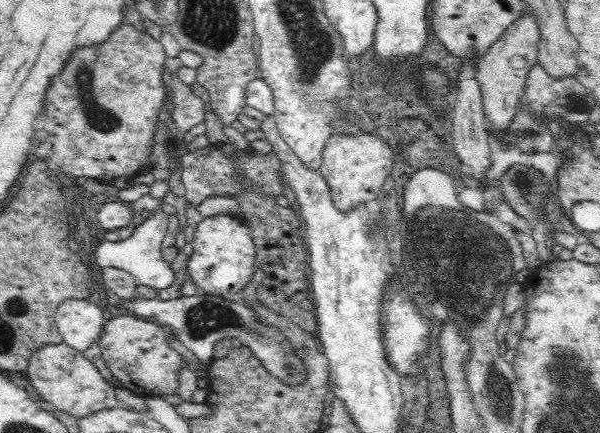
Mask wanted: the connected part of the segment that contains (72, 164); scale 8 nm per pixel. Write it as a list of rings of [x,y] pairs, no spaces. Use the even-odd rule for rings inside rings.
[[[121,24],[103,44],[79,48],[63,72],[51,78],[47,88],[47,104],[43,112],[43,130],[49,134],[52,150],[45,160],[63,173],[89,179],[114,180],[137,174],[137,168],[147,162],[149,148],[159,128],[159,110],[166,102],[163,73],[166,68],[166,53],[162,44],[154,40],[145,30]]]

